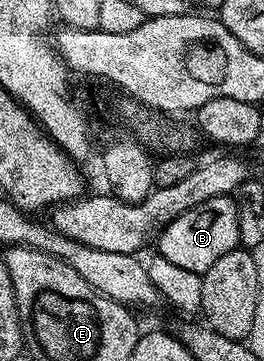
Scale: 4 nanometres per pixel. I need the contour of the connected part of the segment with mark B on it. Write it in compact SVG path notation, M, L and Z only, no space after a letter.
M219 196L210 202L202 202L202 206L194 206L194 210L186 210L186 214L170 221L160 233L158 243L159 255L174 262L174 266L203 274L214 266L214 262L218 262L218 258L222 258L222 254L230 254L230 250L240 247L235 199L232 196Z

